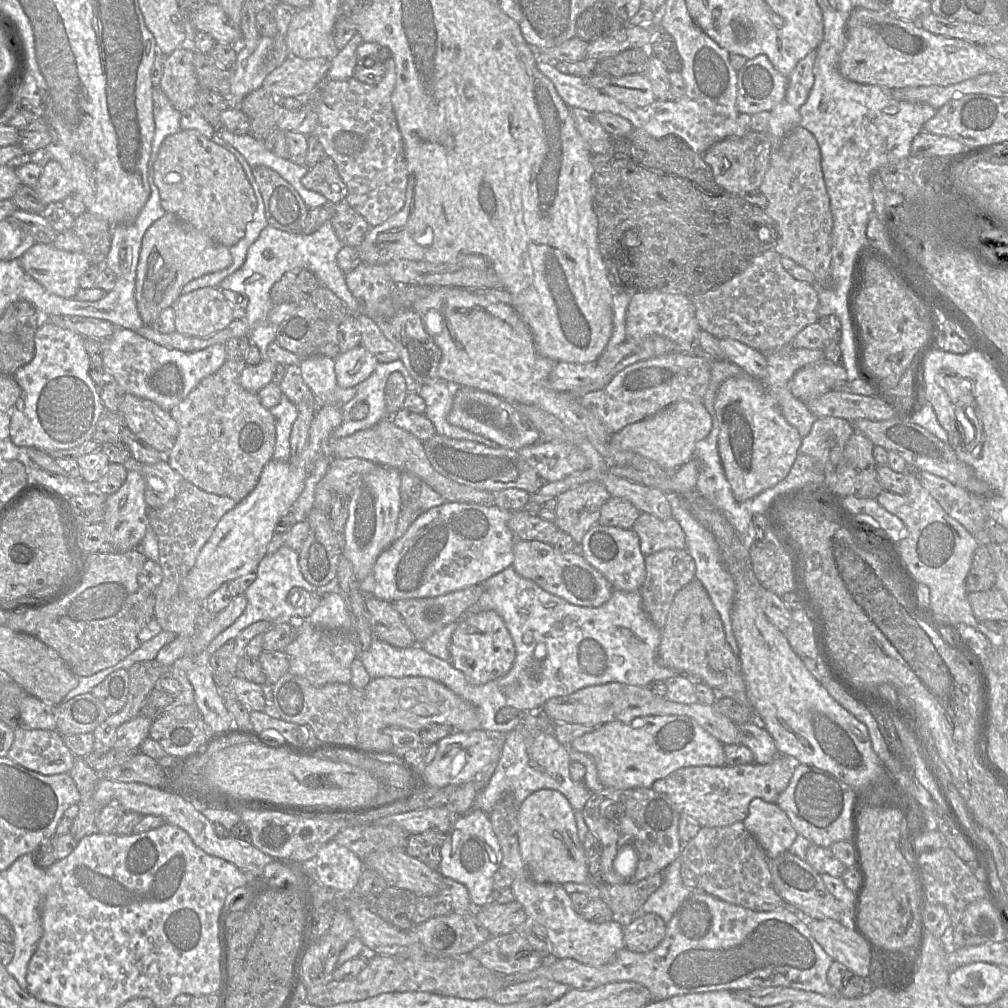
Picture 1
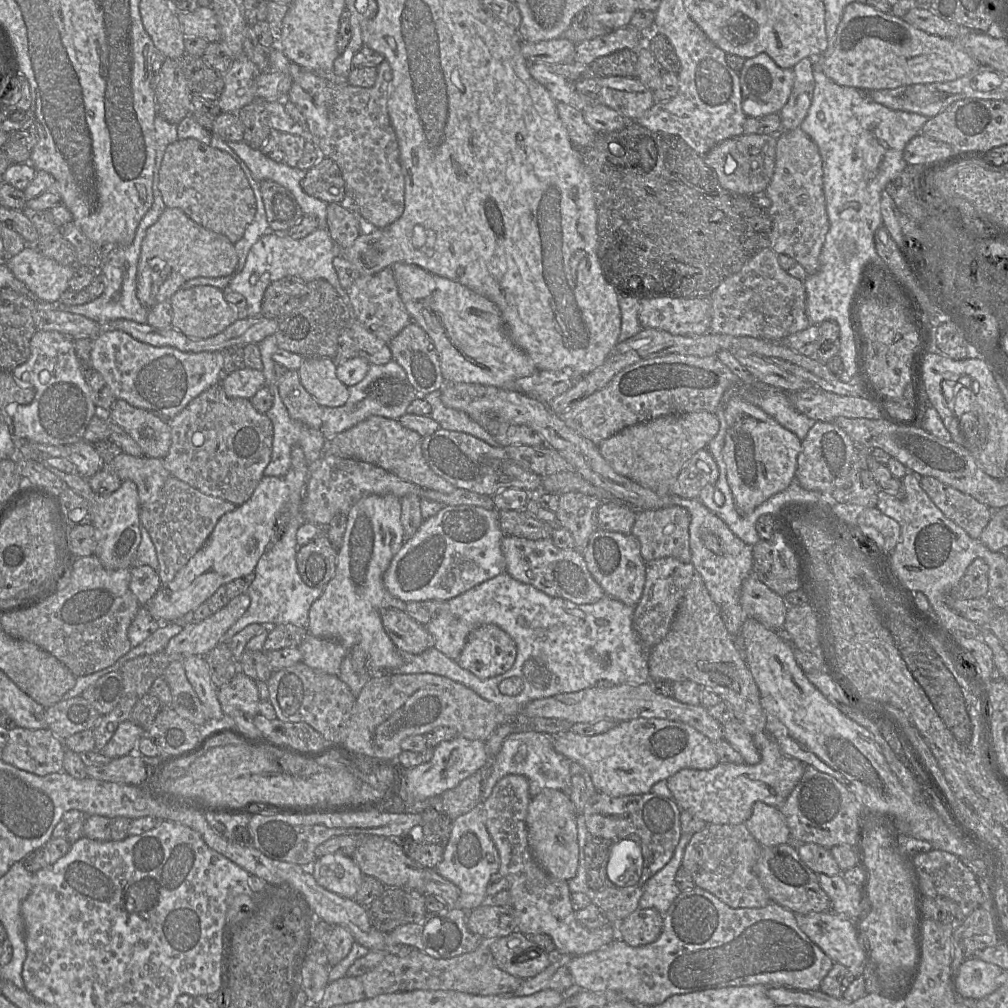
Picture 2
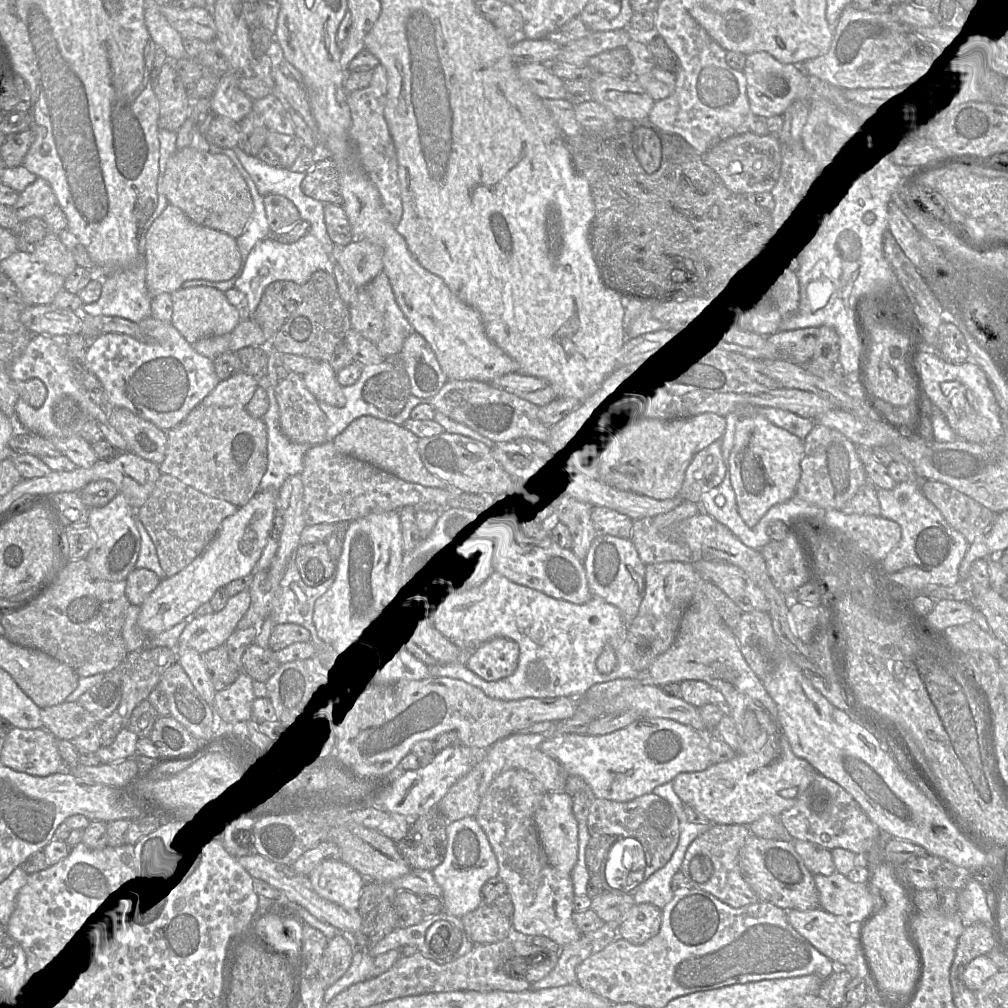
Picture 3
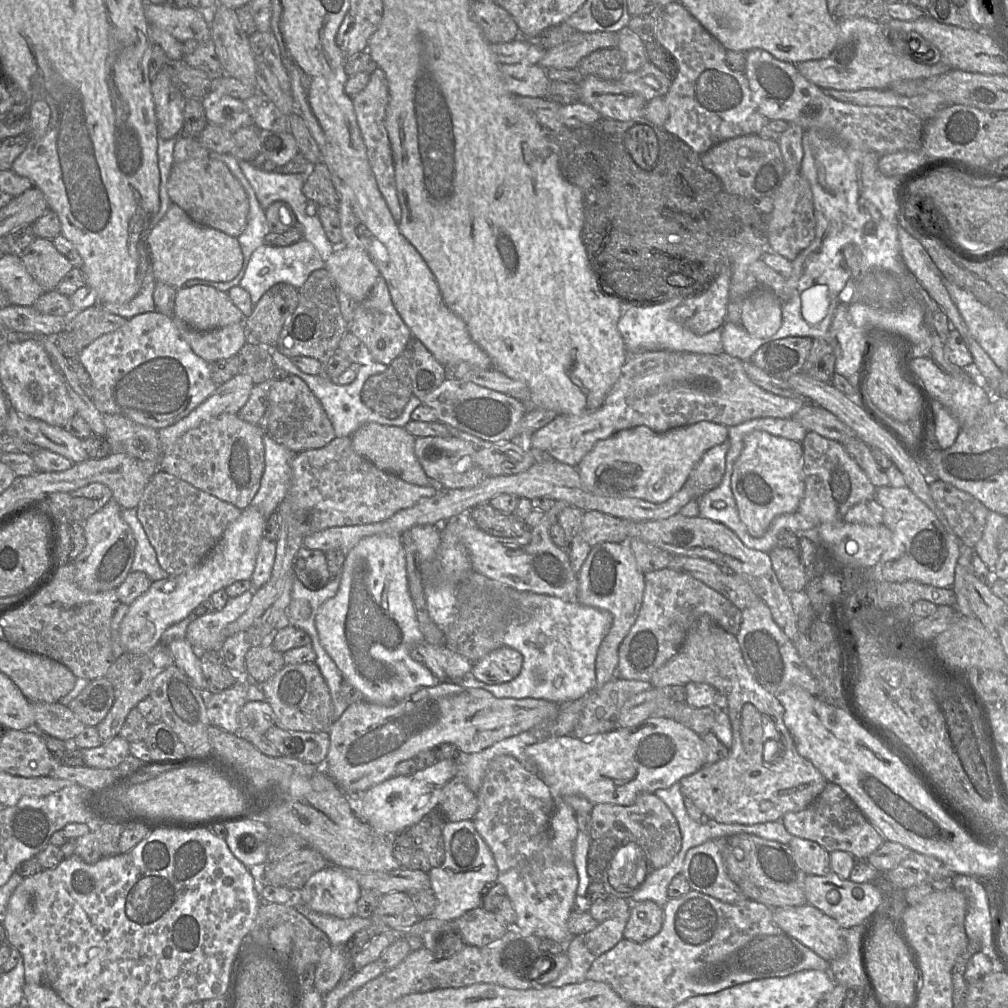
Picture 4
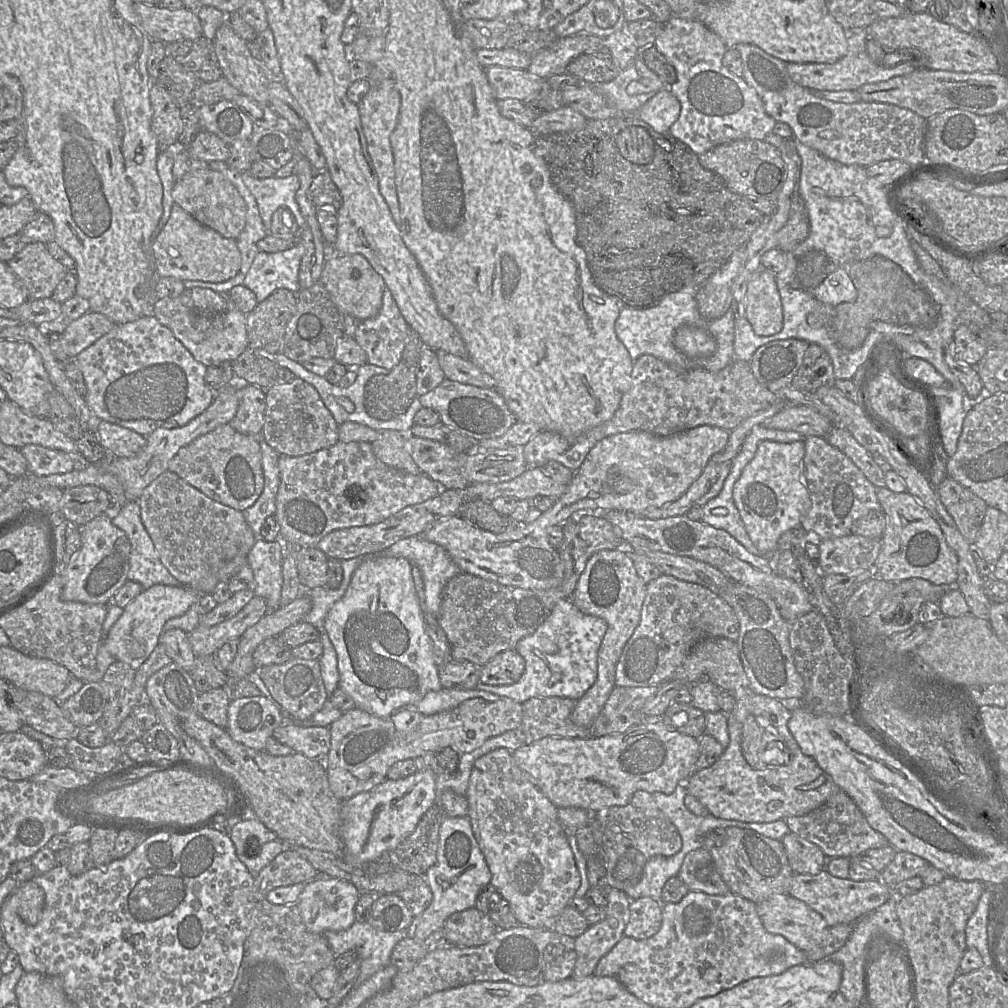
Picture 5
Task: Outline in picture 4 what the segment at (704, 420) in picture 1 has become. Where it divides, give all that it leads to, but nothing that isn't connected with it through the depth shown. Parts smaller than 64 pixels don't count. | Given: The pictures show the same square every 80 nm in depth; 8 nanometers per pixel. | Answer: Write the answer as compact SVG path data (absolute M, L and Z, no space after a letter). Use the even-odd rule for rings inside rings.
M700 421L663 433L640 425L621 430L596 442L576 468L586 490L595 495L614 498L640 498L652 503L662 503L683 488L690 472L706 451L722 444L727 439L728 427L710 421Z

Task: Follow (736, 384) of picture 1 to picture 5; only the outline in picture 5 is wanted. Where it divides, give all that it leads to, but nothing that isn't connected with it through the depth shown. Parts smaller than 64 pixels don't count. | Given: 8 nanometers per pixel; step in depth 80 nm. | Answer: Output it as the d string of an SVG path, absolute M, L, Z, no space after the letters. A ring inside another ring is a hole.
M764 440L734 485L735 505L750 539L763 555L774 554L781 535L800 526L811 508L802 476L804 453L804 440L790 443Z

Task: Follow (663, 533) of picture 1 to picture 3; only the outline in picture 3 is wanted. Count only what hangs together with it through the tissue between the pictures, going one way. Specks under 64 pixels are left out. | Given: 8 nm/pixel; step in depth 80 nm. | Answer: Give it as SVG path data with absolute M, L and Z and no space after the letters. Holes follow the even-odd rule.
M684 501L673 510L653 517L635 520L630 540L644 565L662 562L689 563L690 549L663 536L663 529L698 513L696 503Z

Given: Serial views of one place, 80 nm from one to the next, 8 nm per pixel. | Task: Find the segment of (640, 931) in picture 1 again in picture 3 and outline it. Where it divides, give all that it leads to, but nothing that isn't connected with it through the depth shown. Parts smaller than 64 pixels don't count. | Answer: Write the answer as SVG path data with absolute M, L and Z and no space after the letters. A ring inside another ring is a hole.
M634 904L619 924L618 937L641 945L656 936L662 923L662 910L649 904Z

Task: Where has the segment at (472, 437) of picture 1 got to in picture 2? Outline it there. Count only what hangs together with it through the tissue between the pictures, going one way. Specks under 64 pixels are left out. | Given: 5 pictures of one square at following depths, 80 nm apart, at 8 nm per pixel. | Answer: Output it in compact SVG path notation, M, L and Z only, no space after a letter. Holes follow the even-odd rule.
M441 390L422 396L431 406L430 417L437 421L442 429L463 432L483 440L491 446L499 446L493 436L473 421L466 413L445 406L441 400Z

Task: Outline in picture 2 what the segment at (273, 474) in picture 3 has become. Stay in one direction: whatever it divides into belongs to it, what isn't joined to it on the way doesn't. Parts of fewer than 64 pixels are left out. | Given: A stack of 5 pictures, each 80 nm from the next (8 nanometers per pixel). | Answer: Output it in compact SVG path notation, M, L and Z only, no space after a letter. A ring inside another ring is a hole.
M277 384L268 386L272 396L272 407L265 413L273 425L273 441L270 463L263 476L284 477L291 466L291 450L299 446L307 464L322 457L325 438L320 429L308 427L293 420L282 402Z

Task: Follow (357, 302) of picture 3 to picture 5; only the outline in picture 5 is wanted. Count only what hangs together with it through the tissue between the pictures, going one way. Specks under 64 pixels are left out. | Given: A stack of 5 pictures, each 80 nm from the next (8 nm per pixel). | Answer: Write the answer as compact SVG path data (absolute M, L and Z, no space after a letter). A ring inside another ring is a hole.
M386 287L380 311L376 316L360 322L354 339L366 352L368 363L391 370L399 363L409 335L410 327L401 314L391 291Z

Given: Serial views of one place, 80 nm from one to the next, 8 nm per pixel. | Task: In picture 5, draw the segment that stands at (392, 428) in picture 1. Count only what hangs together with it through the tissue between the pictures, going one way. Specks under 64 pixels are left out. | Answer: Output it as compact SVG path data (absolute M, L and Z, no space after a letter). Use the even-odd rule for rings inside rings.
M383 430L379 438L371 442L375 456L386 465L419 475L422 473L406 449L406 433L394 430Z

